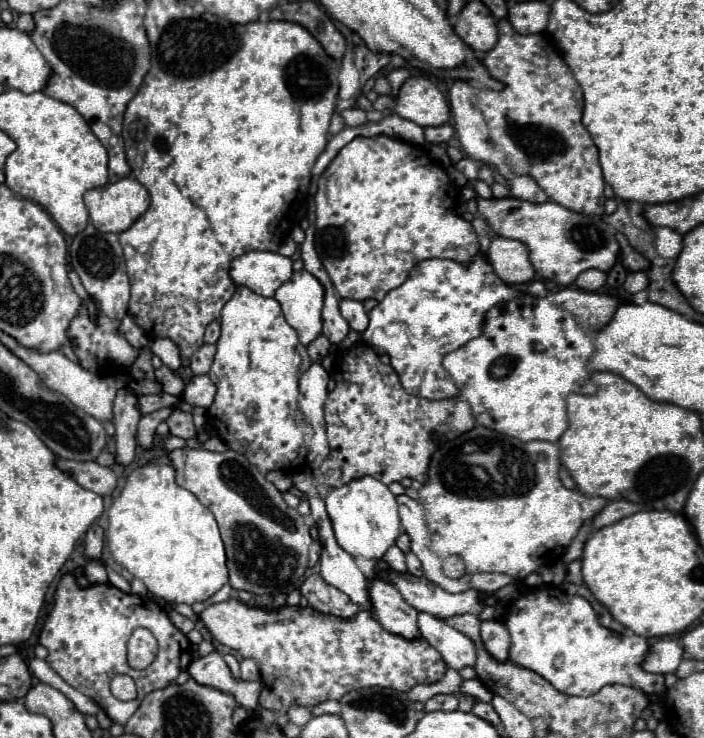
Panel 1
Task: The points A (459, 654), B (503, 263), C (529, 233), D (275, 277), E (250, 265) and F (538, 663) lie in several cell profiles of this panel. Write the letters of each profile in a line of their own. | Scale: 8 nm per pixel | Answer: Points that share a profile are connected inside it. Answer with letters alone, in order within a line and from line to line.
A
B
C
D E
F

